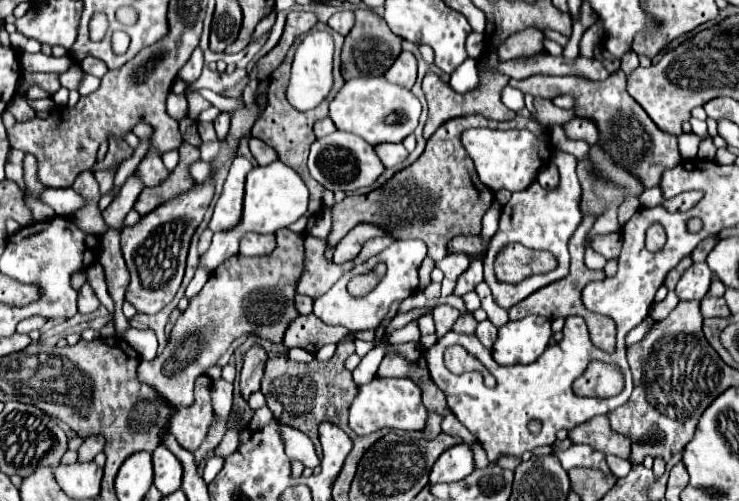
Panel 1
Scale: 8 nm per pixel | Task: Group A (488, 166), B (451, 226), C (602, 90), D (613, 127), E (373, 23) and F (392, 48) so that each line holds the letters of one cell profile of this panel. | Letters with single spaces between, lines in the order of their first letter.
A
B
C D
E F

